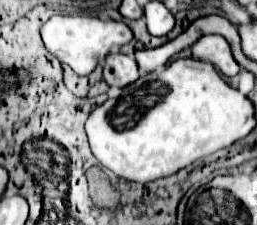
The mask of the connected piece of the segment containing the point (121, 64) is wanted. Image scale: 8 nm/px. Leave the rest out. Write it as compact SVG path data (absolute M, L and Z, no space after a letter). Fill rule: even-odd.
M114 52L106 56L106 64L104 64L104 80L110 86L118 86L124 88L132 82L136 82L140 76L138 64L132 56L126 56L122 52Z

